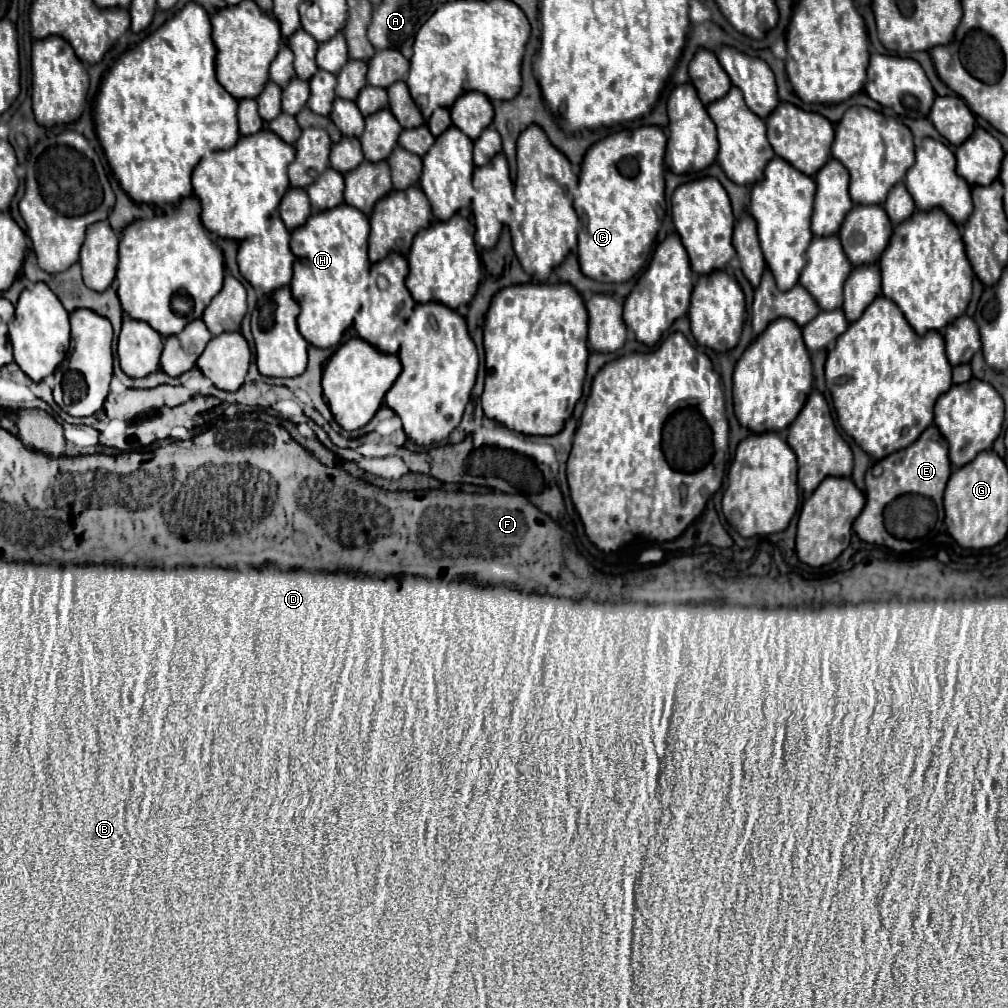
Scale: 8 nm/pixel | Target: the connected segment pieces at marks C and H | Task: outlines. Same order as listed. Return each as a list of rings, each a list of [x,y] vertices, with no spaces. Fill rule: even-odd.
[[[658,126],[614,132],[584,156],[576,188],[570,188],[580,219],[580,270],[598,282],[628,282],[646,264],[666,208],[664,157],[666,136]]]
[[[340,204],[326,212],[314,212],[312,218],[292,232],[290,250],[294,254],[294,278],[290,290],[300,306],[298,330],[310,346],[330,348],[342,340],[344,330],[354,322],[360,310],[360,292],[366,288],[370,224],[360,210]]]

